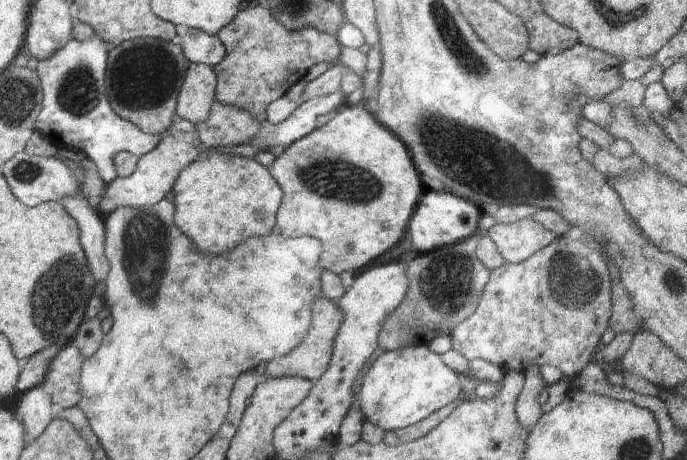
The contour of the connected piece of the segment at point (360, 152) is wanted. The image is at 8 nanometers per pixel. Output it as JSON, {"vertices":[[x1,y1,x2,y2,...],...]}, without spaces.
{"vertices":[[378,43,369,49,365,71,361,76,364,100,335,112,316,130,290,143,269,166,274,180,283,190,283,199,275,216,276,231,287,237,308,235,317,238,322,243,320,266,338,275,358,272,368,266,368,262,382,256,388,248,392,249,402,239,408,220,428,185,414,168,406,146,394,133,390,134,365,105,370,99,367,91,379,84,380,71,381,44]]}

